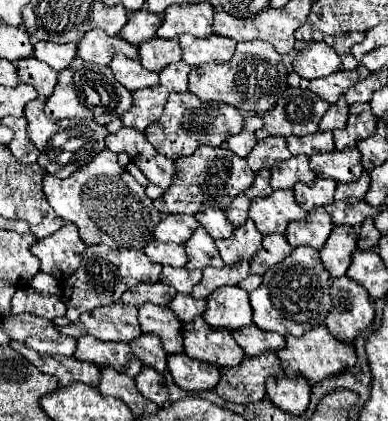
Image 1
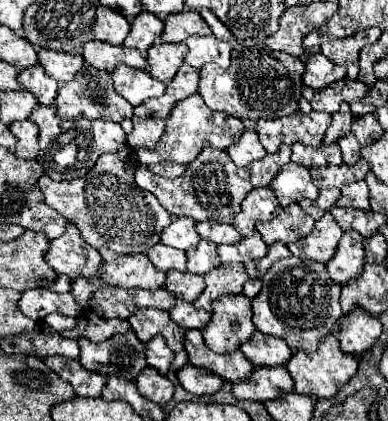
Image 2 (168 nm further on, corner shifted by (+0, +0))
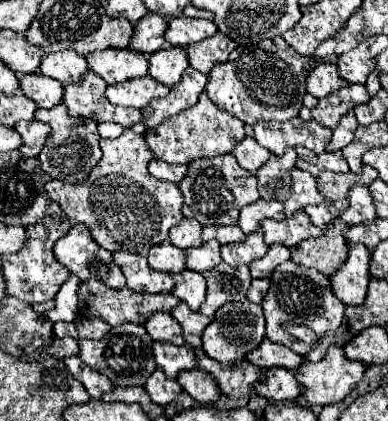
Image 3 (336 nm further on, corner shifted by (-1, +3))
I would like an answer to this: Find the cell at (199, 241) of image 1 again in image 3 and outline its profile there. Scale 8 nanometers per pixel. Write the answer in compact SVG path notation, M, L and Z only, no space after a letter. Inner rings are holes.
M205 241L197 249L187 249L187 267L193 271L207 271L221 263L221 253L219 253L219 243L217 241Z

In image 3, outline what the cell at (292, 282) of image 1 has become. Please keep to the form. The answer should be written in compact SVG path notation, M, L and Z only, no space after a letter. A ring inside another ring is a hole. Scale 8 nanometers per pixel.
M285 261L281 263L273 275L271 275L271 289L267 291L265 299L263 299L263 315L267 321L267 333L265 337L281 343L289 349L293 349L299 355L307 355L311 351L311 345L295 339L285 327L283 323L297 323L297 325L307 325L311 327L319 337L327 331L333 331L341 325L343 321L343 313L345 313L345 303L335 297L333 289L331 289L331 281L329 277L325 277L319 271L313 271L309 267L303 267L295 261Z

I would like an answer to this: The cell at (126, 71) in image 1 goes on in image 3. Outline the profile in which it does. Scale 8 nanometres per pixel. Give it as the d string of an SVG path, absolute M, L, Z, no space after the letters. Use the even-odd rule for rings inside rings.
M145 75L145 77L129 79L129 81L125 81L125 83L109 85L105 95L107 95L107 99L109 99L113 105L143 109L151 99L169 95L169 87L165 87L163 83L155 81L151 75Z

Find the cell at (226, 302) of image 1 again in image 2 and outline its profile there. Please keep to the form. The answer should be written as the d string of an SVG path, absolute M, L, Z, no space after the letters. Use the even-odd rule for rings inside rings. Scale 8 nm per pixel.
M224 294L224 298L218 298L212 306L212 320L202 332L206 346L218 354L236 352L256 332L250 300L244 294Z

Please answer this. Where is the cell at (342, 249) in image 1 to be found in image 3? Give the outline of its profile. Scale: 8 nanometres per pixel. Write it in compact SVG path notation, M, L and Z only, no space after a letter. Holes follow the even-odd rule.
M347 243L347 259L341 269L331 277L333 293L345 301L345 305L357 305L367 295L369 285L369 261L371 251L363 243Z

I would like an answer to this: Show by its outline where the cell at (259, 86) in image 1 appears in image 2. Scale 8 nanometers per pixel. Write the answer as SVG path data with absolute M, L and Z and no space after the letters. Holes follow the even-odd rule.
M238 42L232 48L232 64L228 70L220 66L204 66L200 70L198 94L210 106L210 110L232 114L240 120L282 118L298 112L302 98L302 74L304 62L298 56L274 52L256 42Z

